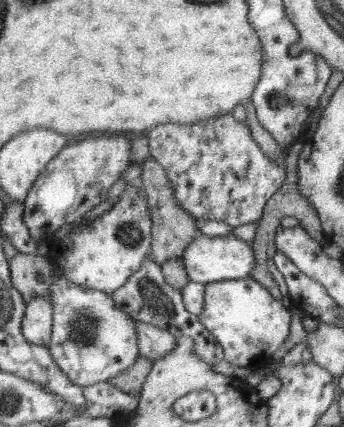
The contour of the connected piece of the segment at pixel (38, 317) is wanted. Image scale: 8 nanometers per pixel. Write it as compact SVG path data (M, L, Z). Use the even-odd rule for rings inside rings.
M34 298L27 302L23 332L32 343L49 347L53 336L52 303L44 298Z

